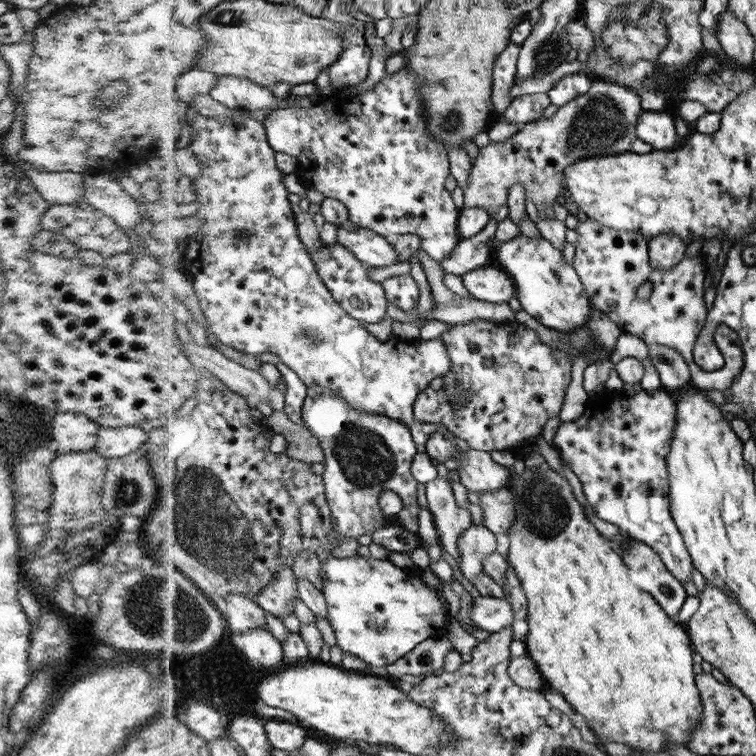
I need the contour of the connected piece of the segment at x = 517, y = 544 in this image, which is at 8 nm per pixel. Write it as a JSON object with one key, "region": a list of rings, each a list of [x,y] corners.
{"region":[[[544,461],[542,466],[532,466],[525,468],[522,475],[514,474],[514,482],[507,488],[516,500],[516,521],[514,525],[508,529],[507,536],[510,540],[508,549],[508,562],[510,567],[515,570],[516,576],[522,584],[522,588],[527,598],[527,623],[528,634],[524,642],[526,643],[527,654],[532,657],[537,665],[539,672],[548,681],[552,689],[564,697],[566,702],[572,705],[574,711],[578,712],[586,718],[588,727],[592,728],[604,742],[622,742],[622,744],[630,747],[635,752],[649,751],[666,752],[667,745],[670,743],[683,745],[690,743],[691,732],[698,727],[700,721],[703,720],[703,704],[700,704],[701,696],[698,696],[699,688],[696,688],[696,680],[694,680],[694,668],[692,668],[692,642],[688,638],[684,626],[676,626],[664,612],[662,605],[652,596],[652,593],[646,592],[636,587],[631,581],[628,565],[622,560],[620,554],[616,554],[612,550],[612,546],[608,544],[607,538],[602,538],[596,530],[596,526],[586,516],[584,506],[580,506],[580,502],[576,500],[572,486],[566,479],[564,472],[553,472],[552,468]]]}

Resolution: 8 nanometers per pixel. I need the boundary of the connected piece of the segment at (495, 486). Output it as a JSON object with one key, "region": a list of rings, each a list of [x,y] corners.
{"region":[[[470,449],[460,451],[458,471],[461,483],[467,490],[478,493],[500,490],[510,480],[510,472],[504,466],[496,464],[490,452]]]}

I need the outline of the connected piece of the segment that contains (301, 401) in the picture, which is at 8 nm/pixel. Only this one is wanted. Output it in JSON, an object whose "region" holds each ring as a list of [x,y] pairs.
{"region":[[[280,359],[276,366],[283,372],[288,386],[287,407],[285,411],[294,422],[304,426],[306,422],[303,414],[305,402],[309,397],[309,386],[300,377],[300,374],[296,372],[296,369],[293,369],[286,361]]]}

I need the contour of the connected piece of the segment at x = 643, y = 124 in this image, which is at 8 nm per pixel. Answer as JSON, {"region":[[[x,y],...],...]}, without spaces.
{"region":[[[643,110],[637,126],[638,138],[652,145],[654,150],[673,150],[679,142],[674,116],[662,111]]]}

